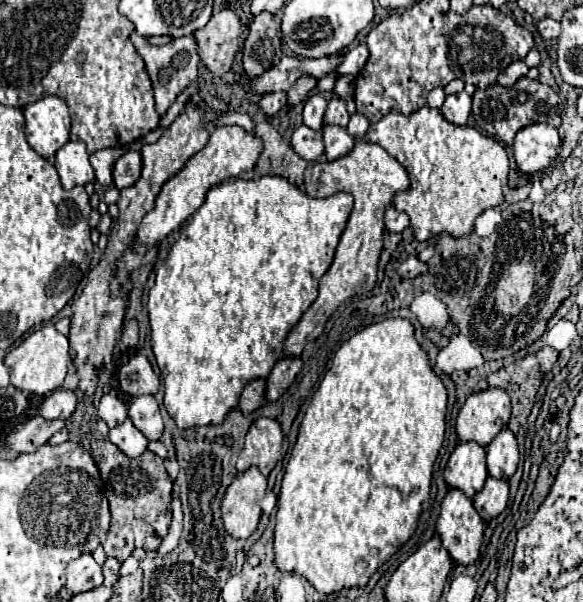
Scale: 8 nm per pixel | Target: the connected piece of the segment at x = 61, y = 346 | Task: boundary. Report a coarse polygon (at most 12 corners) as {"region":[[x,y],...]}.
{"region":[[54,325],[6,355],[16,389],[44,395],[62,385],[68,337]]}

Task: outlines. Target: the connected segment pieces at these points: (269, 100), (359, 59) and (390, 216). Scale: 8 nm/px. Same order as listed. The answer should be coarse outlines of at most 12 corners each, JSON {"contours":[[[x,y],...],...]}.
{"contours":[[[266,93],[260,109],[270,117],[286,103],[286,93]],[[366,43],[344,51],[334,69],[340,75],[358,75],[368,59]],[[388,206],[384,215],[385,228],[402,232],[408,217]]]}

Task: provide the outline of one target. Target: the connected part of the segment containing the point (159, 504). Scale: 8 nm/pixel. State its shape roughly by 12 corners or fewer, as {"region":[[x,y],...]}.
{"region":[[108,439],[90,451],[112,525],[104,551],[126,561],[168,533],[164,459],[126,457]]}

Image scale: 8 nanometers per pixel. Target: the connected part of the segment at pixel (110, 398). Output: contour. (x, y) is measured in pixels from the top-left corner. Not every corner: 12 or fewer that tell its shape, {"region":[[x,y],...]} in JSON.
{"region":[[102,395],[98,417],[114,427],[128,417],[116,395]]}

